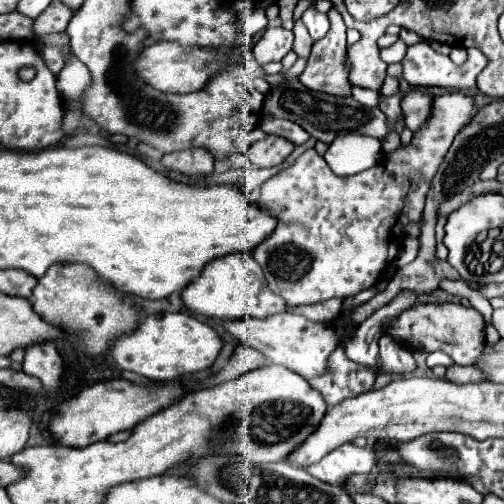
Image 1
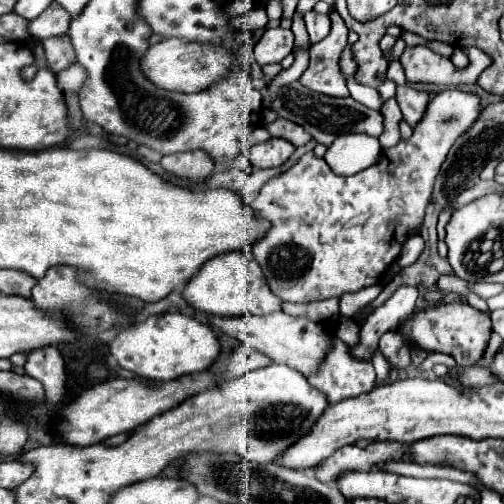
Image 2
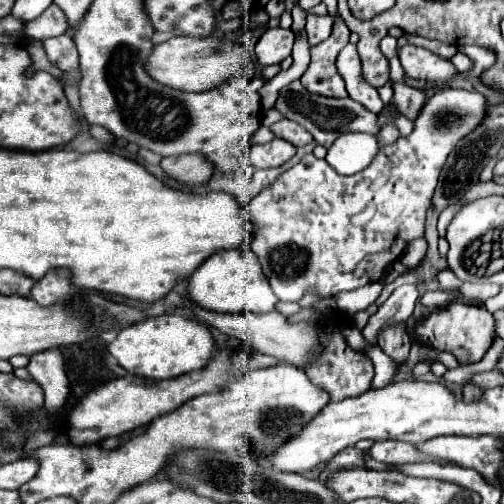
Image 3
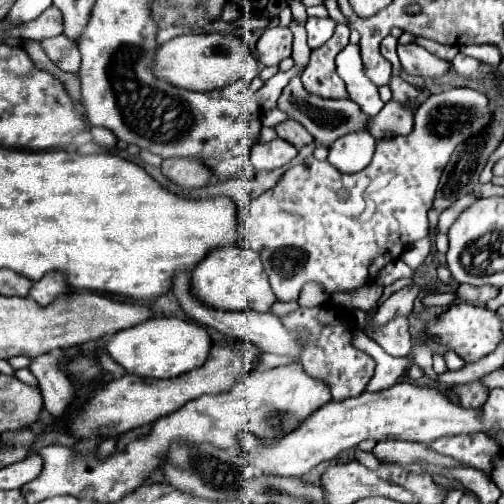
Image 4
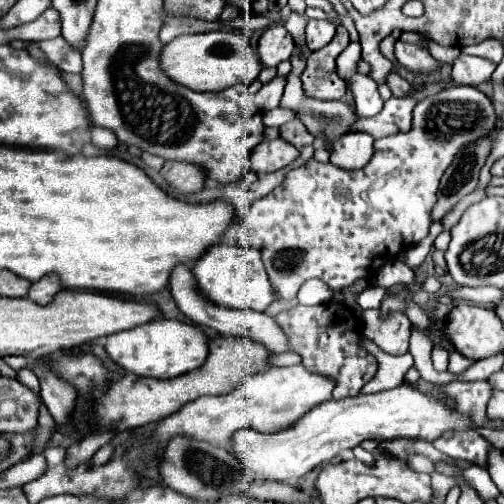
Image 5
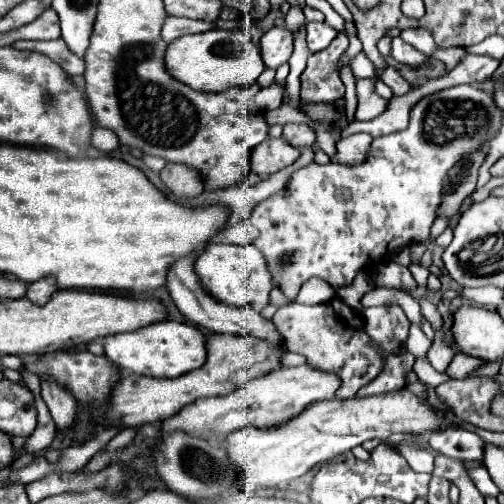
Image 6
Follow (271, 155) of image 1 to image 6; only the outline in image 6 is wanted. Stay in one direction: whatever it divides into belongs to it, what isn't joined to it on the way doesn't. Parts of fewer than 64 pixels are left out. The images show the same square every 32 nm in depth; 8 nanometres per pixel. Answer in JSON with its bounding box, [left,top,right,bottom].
[252,138,300,178]

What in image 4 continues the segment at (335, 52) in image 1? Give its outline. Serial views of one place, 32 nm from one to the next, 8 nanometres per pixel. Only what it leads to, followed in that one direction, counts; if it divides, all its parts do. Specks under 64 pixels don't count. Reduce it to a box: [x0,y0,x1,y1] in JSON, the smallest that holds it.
[302,24,348,98]

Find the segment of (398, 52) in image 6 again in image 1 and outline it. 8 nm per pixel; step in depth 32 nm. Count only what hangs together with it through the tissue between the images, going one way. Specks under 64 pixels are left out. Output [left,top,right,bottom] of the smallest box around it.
[402,42,488,90]

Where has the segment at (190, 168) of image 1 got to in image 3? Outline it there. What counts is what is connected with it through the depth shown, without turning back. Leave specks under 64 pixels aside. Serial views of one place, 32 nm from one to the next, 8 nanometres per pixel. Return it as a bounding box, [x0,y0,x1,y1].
[160,156,214,186]

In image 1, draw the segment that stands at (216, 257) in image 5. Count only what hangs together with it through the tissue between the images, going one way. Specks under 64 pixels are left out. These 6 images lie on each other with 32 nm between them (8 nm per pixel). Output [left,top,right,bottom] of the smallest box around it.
[182,252,286,320]

